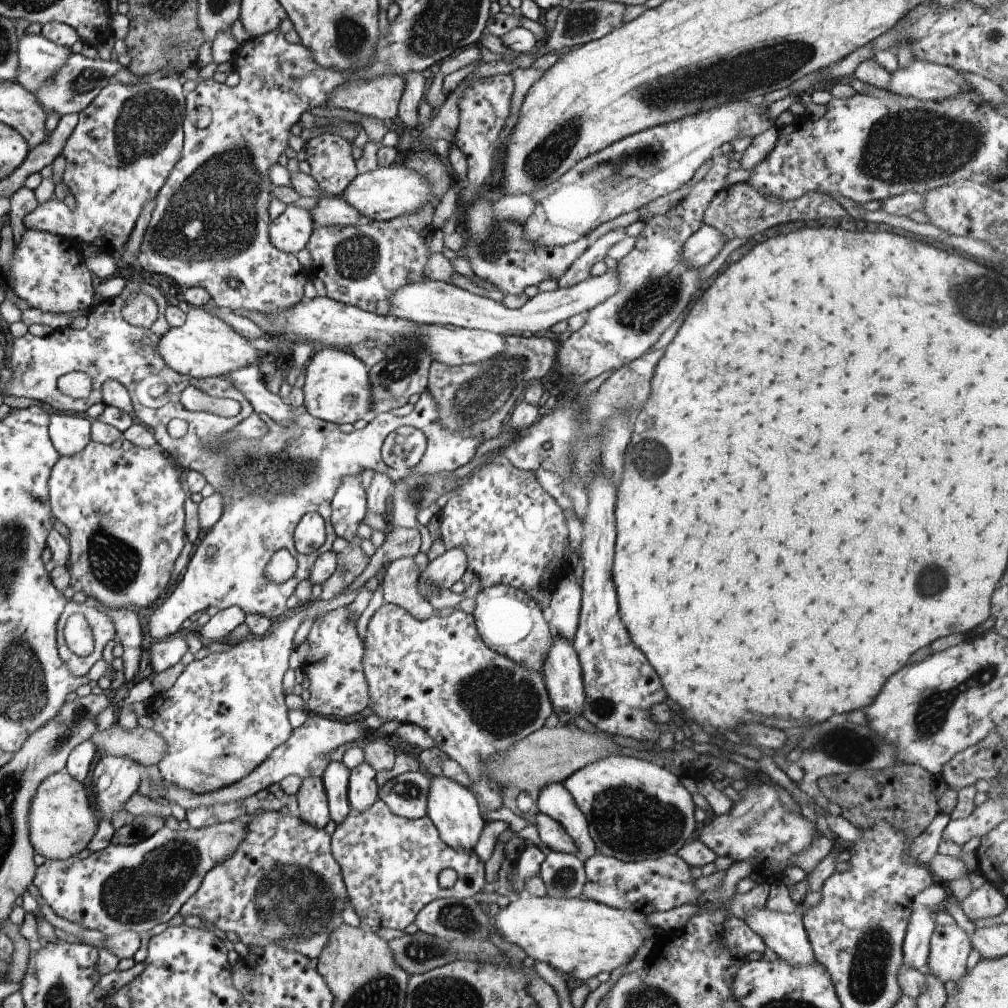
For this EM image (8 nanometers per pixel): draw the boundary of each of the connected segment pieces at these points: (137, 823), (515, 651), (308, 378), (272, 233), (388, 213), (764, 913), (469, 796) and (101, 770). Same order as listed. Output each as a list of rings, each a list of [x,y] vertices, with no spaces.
[[[148,813],[134,816],[130,824],[115,830],[112,843],[134,844],[148,838],[166,824],[166,820],[158,814]]]
[[[494,585],[482,589],[475,600],[475,625],[486,646],[530,670],[543,674],[543,666],[554,634],[542,617],[542,610],[536,601],[523,590],[508,585]]]
[[[334,347],[320,350],[305,368],[304,408],[316,418],[338,425],[360,418],[370,422],[376,415],[371,412],[369,369],[354,353]]]
[[[290,205],[269,223],[269,239],[278,250],[296,254],[305,248],[314,228],[309,210]]]
[[[394,164],[384,168],[377,166],[364,174],[358,173],[344,189],[340,198],[369,221],[389,221],[405,214],[415,213],[433,196],[429,182],[422,175],[402,165]]]
[[[764,908],[751,912],[744,920],[780,959],[793,967],[807,967],[816,960],[803,925],[803,914],[781,913]]]
[[[434,776],[429,788],[427,815],[438,829],[440,838],[457,851],[472,852],[486,826],[480,813],[476,795],[466,786],[451,778]]]
[[[106,755],[92,772],[93,792],[103,819],[124,810],[133,794],[140,790],[143,768],[134,759]]]

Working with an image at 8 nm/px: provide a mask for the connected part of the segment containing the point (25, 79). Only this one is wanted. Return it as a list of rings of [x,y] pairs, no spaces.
[[[24,35],[18,41],[18,74],[15,79],[26,90],[35,93],[66,64],[71,48],[50,42],[39,35]]]

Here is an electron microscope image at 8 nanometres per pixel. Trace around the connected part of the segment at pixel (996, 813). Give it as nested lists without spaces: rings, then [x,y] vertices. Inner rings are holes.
[[[1006,795],[995,799],[986,799],[977,806],[970,816],[961,819],[950,819],[943,830],[943,839],[953,840],[962,846],[970,839],[984,838],[1002,821],[1006,820]]]

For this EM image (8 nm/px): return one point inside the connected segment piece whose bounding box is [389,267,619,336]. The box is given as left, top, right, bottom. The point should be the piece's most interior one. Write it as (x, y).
(431, 302)

